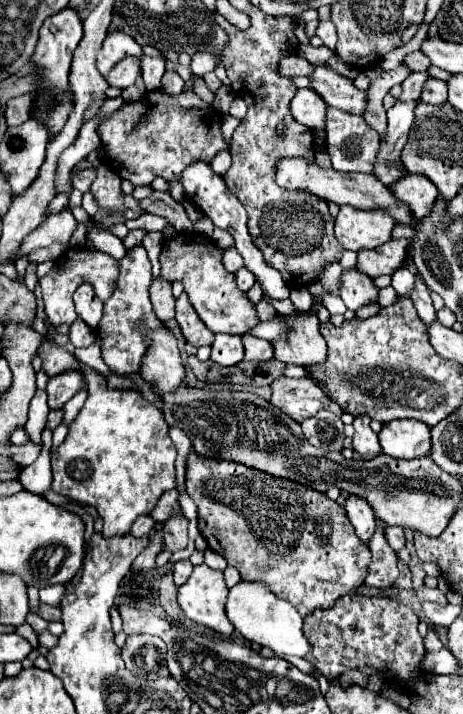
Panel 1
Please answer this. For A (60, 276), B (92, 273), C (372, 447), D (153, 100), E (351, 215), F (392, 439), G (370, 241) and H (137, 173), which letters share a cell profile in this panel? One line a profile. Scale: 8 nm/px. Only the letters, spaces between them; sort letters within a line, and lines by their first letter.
A B
C
D H
E G
F

